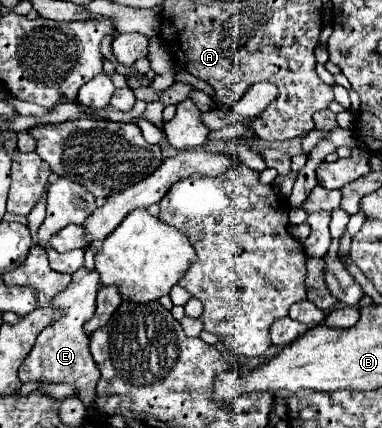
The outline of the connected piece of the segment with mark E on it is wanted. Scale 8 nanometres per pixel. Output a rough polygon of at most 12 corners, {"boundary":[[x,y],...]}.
{"boundary":[[80,268],[18,370],[22,382],[68,382],[90,406],[98,368],[84,322],[100,274]]}

